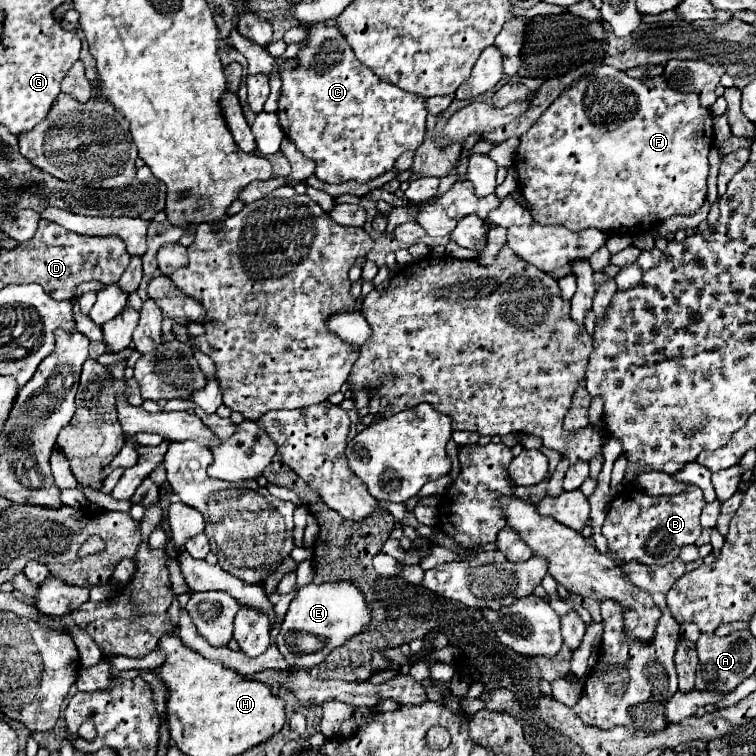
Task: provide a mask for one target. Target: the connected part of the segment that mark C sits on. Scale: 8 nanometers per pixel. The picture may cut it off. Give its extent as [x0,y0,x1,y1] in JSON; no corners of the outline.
[278,22,428,184]

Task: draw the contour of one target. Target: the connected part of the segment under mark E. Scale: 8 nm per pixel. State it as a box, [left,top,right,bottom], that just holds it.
[276,582,370,668]

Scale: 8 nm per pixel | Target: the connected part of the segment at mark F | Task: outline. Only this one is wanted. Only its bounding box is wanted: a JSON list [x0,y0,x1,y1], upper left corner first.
[514,64,714,236]

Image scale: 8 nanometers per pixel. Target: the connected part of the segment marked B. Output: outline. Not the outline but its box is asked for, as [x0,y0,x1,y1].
[602,486,704,566]

